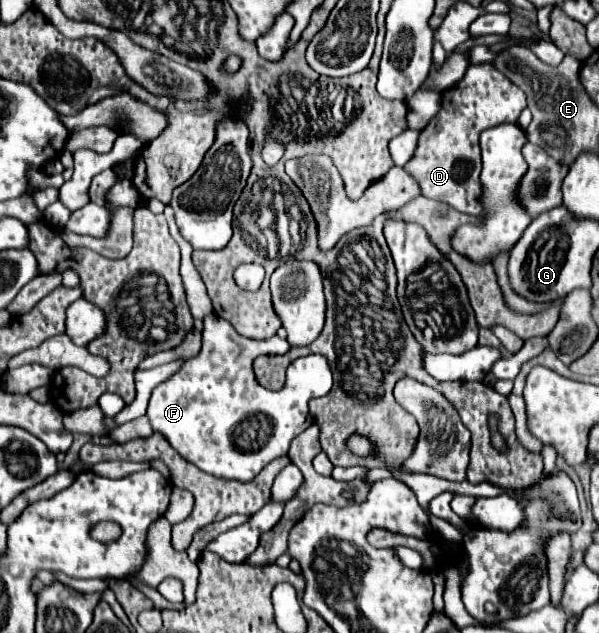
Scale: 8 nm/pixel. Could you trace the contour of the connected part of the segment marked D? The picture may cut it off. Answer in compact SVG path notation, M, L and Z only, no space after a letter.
M489 62L471 64L465 78L443 92L441 110L427 128L421 130L413 158L403 166L405 172L417 180L425 198L445 202L463 214L481 216L479 134L499 122L515 122L525 106L525 92Z

